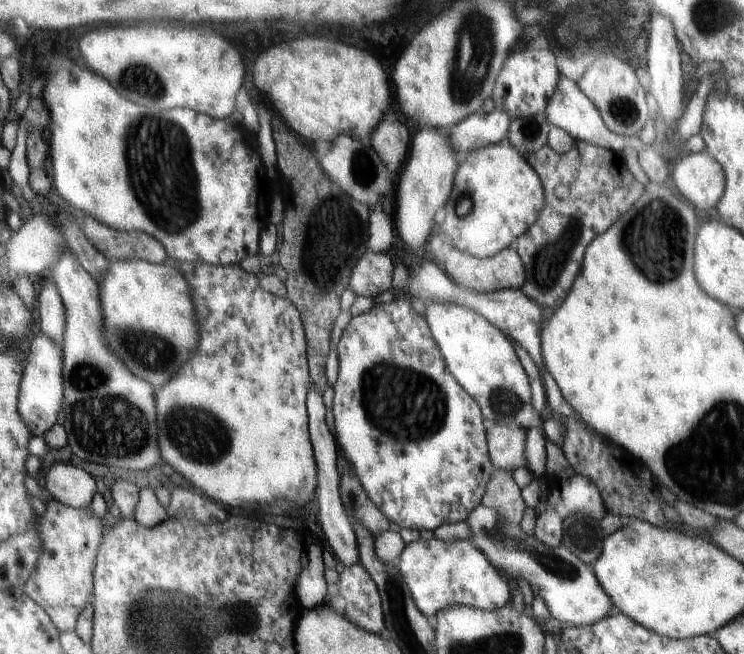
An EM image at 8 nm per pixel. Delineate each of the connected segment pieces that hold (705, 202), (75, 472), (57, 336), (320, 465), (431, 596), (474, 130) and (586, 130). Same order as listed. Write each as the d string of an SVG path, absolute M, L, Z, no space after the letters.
M706 151L675 158L670 182L694 208L710 210L725 194L725 172Z
M55 463L46 476L46 488L60 502L77 509L90 509L98 492L96 477L84 468Z
M55 282L46 284L39 296L39 312L42 321L40 332L54 339L65 348L67 333L67 308Z
M311 382L308 394L308 409L310 418L310 434L313 443L313 453L317 461L318 485L316 486L316 500L318 500L318 518L321 522L325 536L334 550L333 555L344 564L345 567L359 562L359 550L355 532L348 520L348 511L345 510L343 502L345 497L339 490L340 464L336 448L335 438L332 434L328 411L322 401L323 394L314 389Z
M433 537L412 541L405 544L396 566L407 582L416 606L430 623L434 622L438 612L448 607L466 605L493 611L510 602L506 578L498 574L492 562L467 539L445 542Z
M498 109L490 114L478 112L470 115L452 130L450 140L456 156L460 159L466 153L481 149L506 140L512 124L512 116L508 111Z
M561 76L552 98L548 101L545 108L545 117L548 124L564 128L575 140L586 141L594 146L606 146L606 150L622 152L626 148L626 138L614 133L606 126L600 111L577 85L577 82Z

